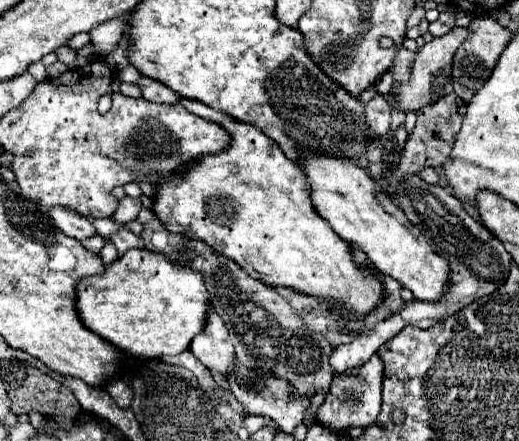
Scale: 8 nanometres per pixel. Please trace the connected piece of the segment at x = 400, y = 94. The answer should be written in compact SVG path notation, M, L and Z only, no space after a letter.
M454 28L452 32L448 32L446 36L440 36L440 38L434 38L432 42L424 44L414 62L412 62L412 68L410 68L410 80L408 82L400 82L396 88L390 90L390 94L386 96L388 104L394 104L398 110L402 110L404 114L406 112L418 112L420 108L432 104L432 102L438 102L440 98L444 98L446 94L452 92L452 56L454 52L458 50L458 46L464 42L464 38L468 36L468 28Z

